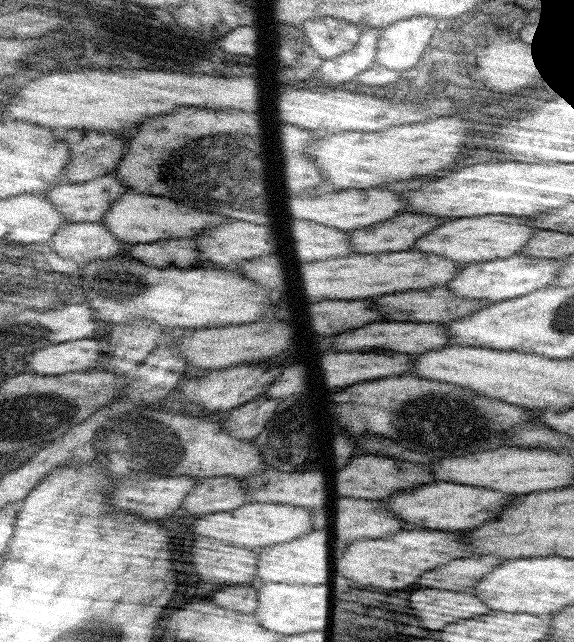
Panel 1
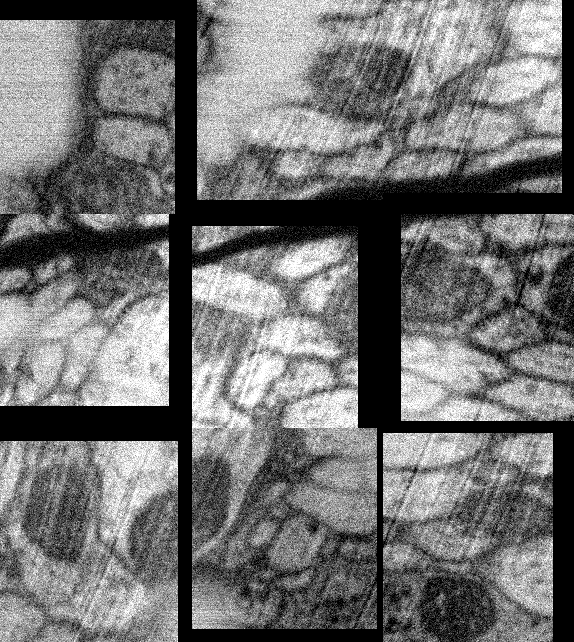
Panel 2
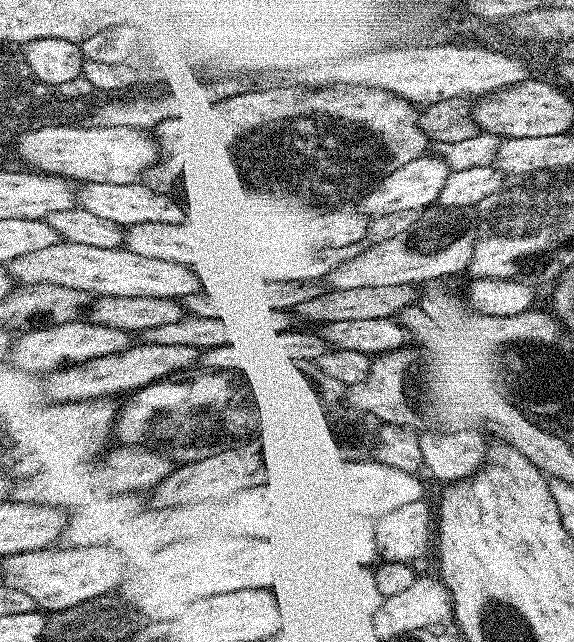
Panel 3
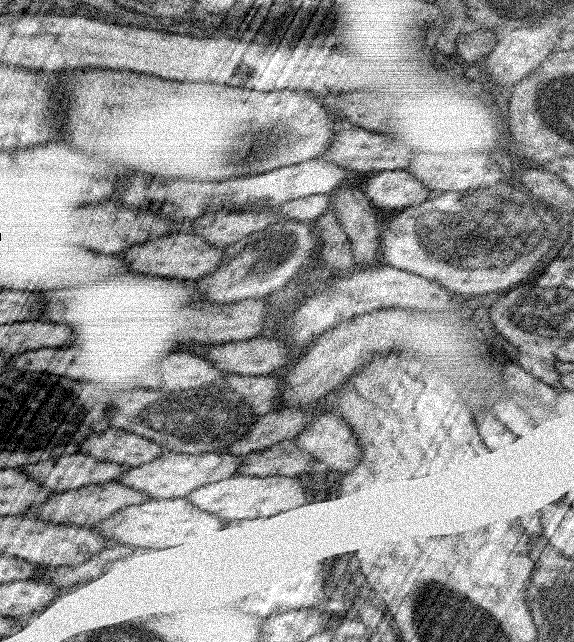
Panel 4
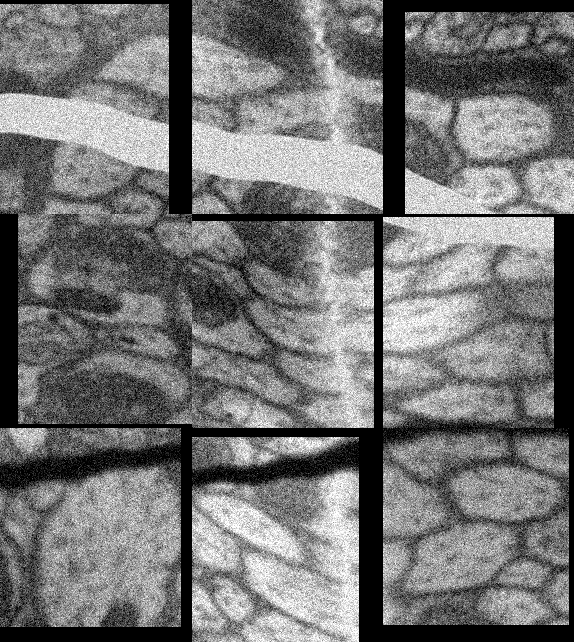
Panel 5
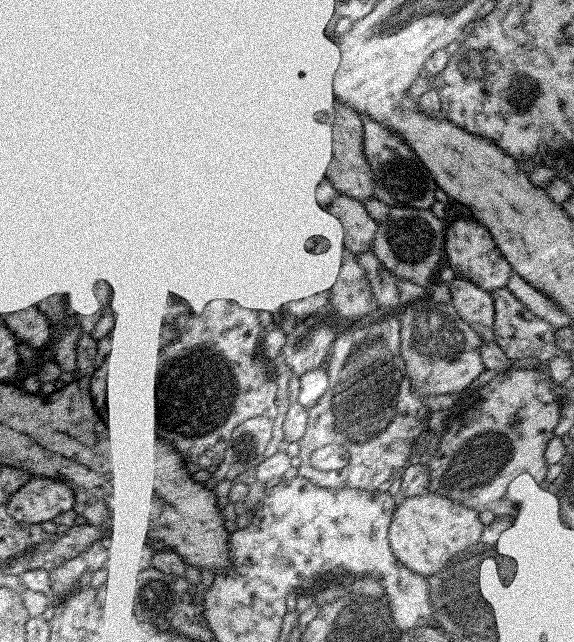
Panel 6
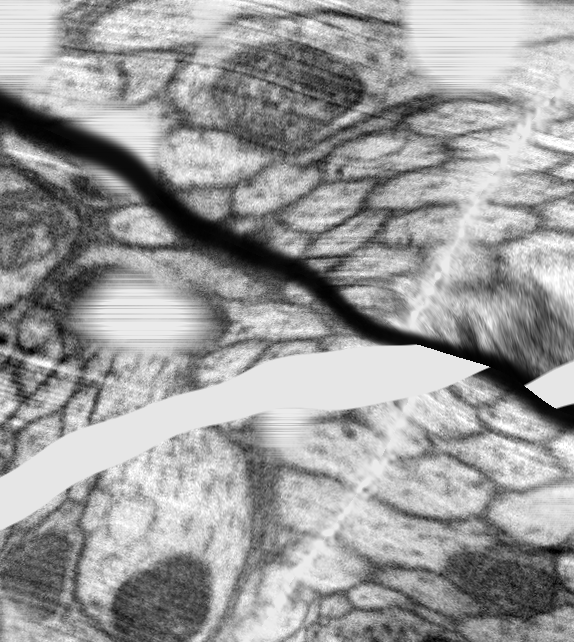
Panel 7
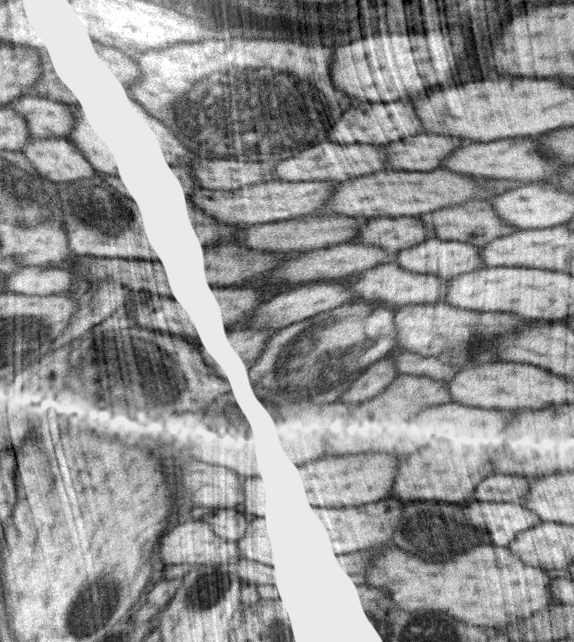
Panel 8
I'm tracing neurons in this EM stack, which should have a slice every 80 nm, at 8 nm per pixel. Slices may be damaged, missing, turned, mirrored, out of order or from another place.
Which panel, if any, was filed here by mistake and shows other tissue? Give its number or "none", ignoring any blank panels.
6

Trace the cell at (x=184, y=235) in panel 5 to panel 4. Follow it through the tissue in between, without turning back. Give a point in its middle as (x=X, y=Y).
(x=393, y=190)

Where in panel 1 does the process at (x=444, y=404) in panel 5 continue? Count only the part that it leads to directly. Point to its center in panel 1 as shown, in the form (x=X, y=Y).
(x=388, y=337)

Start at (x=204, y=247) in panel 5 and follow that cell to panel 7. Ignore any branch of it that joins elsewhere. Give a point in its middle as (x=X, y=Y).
(x=185, y=157)

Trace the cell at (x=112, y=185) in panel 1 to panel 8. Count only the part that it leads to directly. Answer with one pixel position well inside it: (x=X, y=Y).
(x=42, y=118)

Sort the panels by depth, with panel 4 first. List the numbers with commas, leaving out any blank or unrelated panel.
4, 2, 7, 1, 3, 8, 5

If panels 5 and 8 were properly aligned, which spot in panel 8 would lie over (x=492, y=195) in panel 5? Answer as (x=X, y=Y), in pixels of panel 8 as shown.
(x=376, y=132)

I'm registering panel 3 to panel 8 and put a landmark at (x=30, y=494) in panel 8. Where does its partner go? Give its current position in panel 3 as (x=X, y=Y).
(x=551, y=525)

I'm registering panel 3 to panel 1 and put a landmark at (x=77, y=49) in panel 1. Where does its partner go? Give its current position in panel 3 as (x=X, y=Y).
(x=429, y=30)

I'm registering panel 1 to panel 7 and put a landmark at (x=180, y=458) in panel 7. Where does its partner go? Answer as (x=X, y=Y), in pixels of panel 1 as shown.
(x=110, y=532)

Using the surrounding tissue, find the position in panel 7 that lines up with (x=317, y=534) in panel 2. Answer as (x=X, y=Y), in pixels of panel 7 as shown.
(x=302, y=593)

